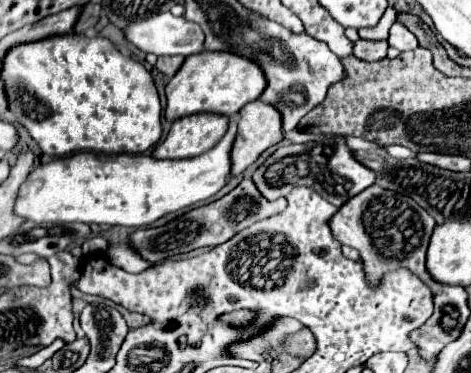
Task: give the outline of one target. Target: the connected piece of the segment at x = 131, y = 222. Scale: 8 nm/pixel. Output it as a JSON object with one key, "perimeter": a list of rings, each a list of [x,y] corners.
{"perimeter":[[[239,116],[230,118],[228,131],[214,149],[190,159],[156,159],[140,155],[102,155],[78,153],[54,159],[32,169],[28,181],[20,187],[16,215],[36,223],[96,223],[144,227],[178,209],[196,205],[216,195],[230,179],[230,149],[237,134]]]}

